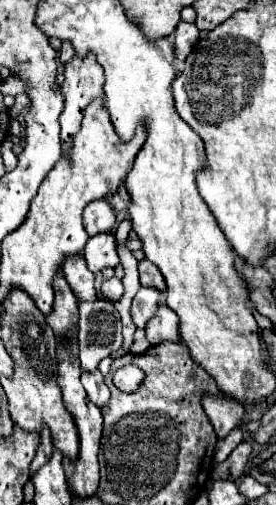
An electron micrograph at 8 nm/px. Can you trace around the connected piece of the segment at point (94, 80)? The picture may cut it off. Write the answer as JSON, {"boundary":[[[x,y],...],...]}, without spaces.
{"boundary":[[[88,54],[88,58],[78,58],[74,56],[64,70],[66,80],[62,82],[62,96],[64,96],[64,110],[60,114],[60,138],[62,138],[62,156],[70,156],[72,150],[72,140],[74,134],[80,130],[80,122],[84,116],[86,106],[96,100],[96,98],[104,98],[104,68],[96,62],[96,58],[92,58],[92,54]]]}

